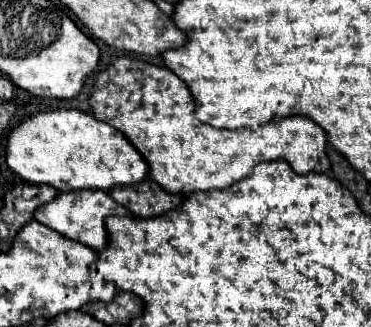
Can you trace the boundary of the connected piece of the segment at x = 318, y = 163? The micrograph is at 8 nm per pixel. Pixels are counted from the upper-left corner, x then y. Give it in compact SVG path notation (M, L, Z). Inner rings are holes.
M120 57L112 61L104 71L96 75L96 85L92 89L90 105L94 111L94 117L98 121L104 121L118 131L122 131L128 141L142 153L142 157L150 165L150 177L156 179L156 183L170 191L170 193L184 193L190 195L194 191L210 191L210 189L226 189L238 179L244 179L250 175L252 167L260 161L274 161L274 159L286 159L294 171L298 173L328 173L330 171L330 159L326 155L326 131L318 127L310 117L294 115L284 117L274 123L274 129L268 127L266 133L242 129L242 131L224 131L210 125L204 125L198 121L194 113L194 97L190 95L188 85L176 77L172 71L142 63L136 59Z

